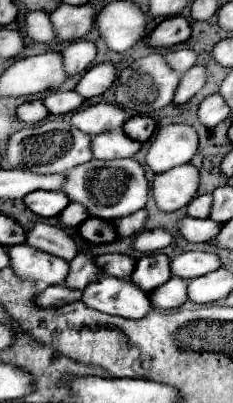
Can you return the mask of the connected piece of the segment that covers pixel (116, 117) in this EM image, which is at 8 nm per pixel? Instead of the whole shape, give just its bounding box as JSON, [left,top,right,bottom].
[72,103,128,135]

